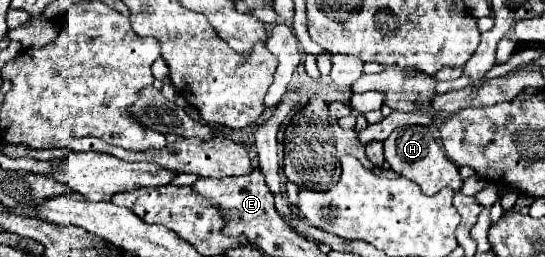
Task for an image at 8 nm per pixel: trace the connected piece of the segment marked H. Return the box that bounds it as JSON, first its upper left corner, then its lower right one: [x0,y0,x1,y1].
[384,125,464,195]

